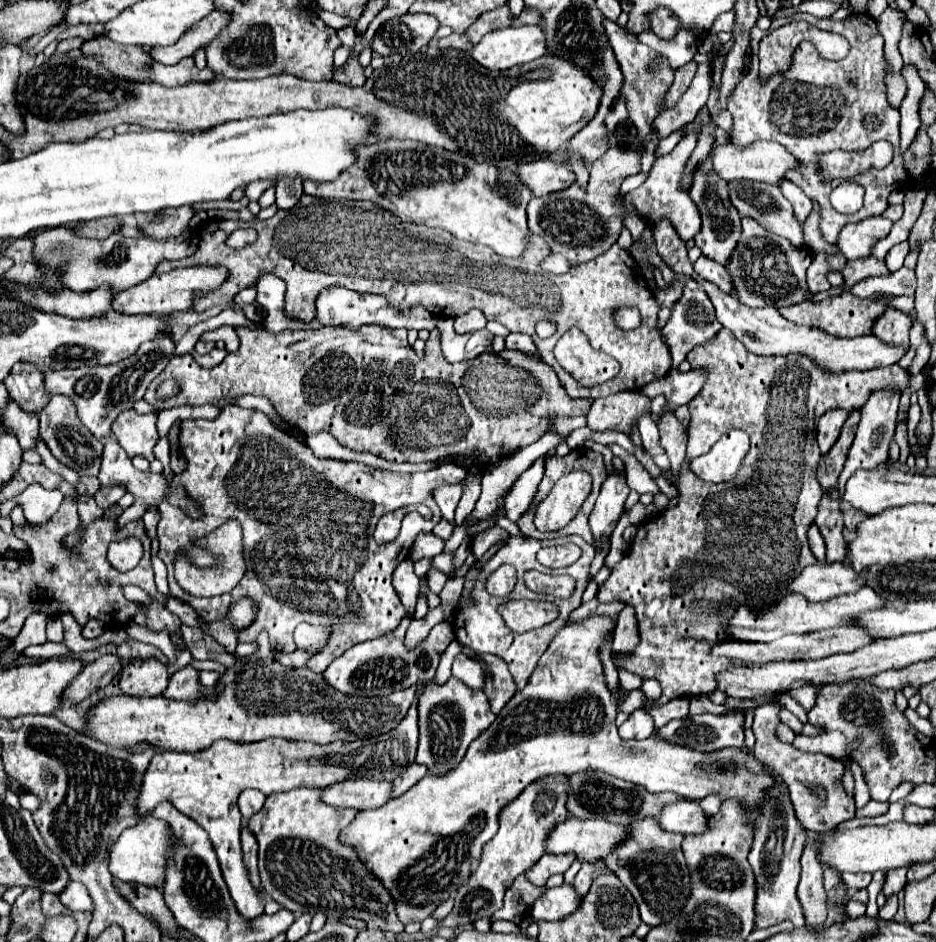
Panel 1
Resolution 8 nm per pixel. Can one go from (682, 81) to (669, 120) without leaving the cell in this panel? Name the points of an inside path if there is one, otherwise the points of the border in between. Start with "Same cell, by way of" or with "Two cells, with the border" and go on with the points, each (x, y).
Two cells, with the border (665, 109), (670, 109), (672, 106), (675, 106), (678, 103), (678, 100), (689, 90), (692, 80), (695, 78), (697, 72), (697, 65)

